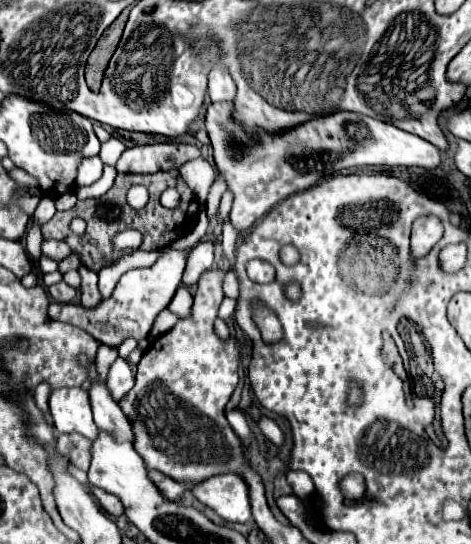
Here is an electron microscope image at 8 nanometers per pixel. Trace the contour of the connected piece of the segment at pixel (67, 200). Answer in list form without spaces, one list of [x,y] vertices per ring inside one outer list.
[[[74,189],[66,191],[66,195],[60,195],[60,197],[56,199],[56,209],[58,209],[58,211],[72,209],[74,205],[76,205],[76,193],[74,193]]]

